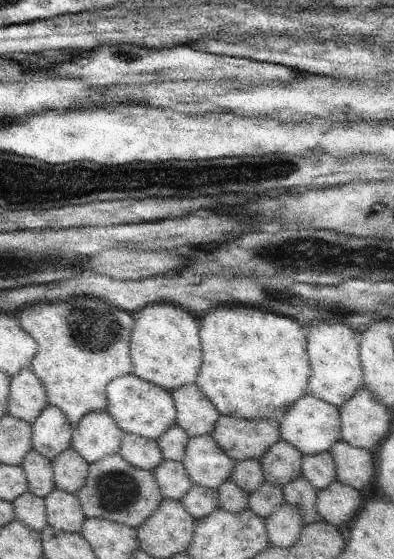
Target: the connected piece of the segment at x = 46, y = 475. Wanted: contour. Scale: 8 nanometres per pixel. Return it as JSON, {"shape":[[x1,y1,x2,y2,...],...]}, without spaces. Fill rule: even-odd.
{"shape":[[32,448,26,453,21,465,28,479,27,491,36,497,48,497,55,488,51,460]]}

